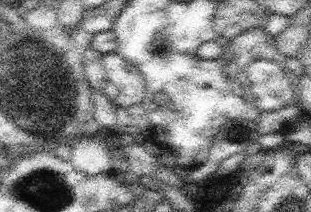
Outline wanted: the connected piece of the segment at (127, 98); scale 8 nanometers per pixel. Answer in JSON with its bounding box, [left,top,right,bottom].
[103,52,147,111]

